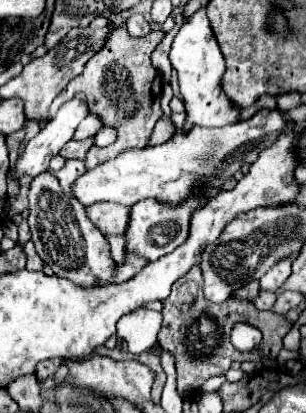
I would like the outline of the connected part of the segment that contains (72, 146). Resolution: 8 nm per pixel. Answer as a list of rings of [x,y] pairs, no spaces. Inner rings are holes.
[[[87,137],[83,141],[77,141],[77,139],[71,139],[63,149],[61,149],[61,155],[65,159],[85,159],[89,147],[93,145],[93,137]]]

